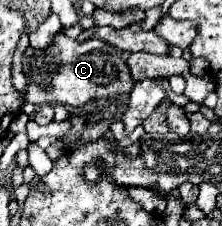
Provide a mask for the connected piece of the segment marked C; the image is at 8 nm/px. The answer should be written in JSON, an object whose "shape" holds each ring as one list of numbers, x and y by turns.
{"shape":[[60,29,52,43,46,49,34,49,34,55,24,57,22,73,26,75,26,101,34,105,70,105,78,107,88,101,116,101,120,95,130,93,134,81,130,77,130,69,122,59,122,51,100,41,76,41,66,37,64,29]]}

